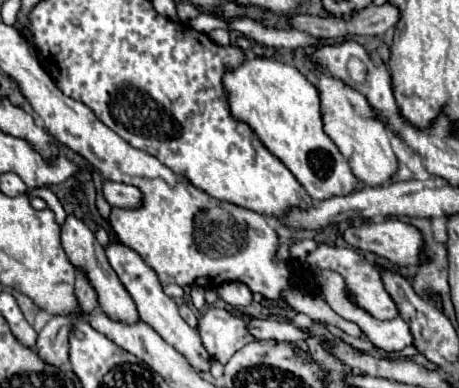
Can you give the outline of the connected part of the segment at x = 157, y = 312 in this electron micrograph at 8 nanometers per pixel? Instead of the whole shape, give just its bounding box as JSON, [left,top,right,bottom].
[106,242,212,372]

